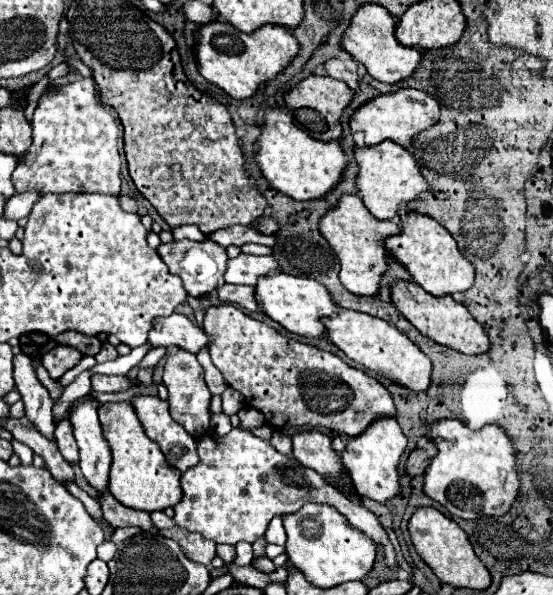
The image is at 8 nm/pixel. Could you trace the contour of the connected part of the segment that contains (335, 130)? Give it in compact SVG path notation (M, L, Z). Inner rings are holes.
M309 76L299 82L289 94L285 94L287 108L291 114L299 110L309 110L323 120L323 140L341 140L341 116L351 104L353 90L341 80L329 76Z

